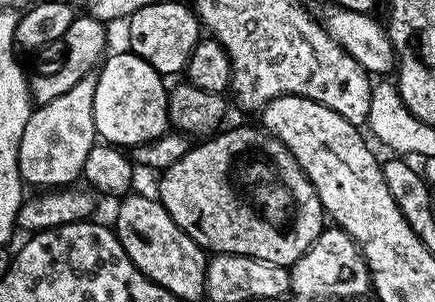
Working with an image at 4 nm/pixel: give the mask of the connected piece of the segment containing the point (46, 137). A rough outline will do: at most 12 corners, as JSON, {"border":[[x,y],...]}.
{"border":[[96,76],[33,107],[25,185],[72,186],[98,142]]}

